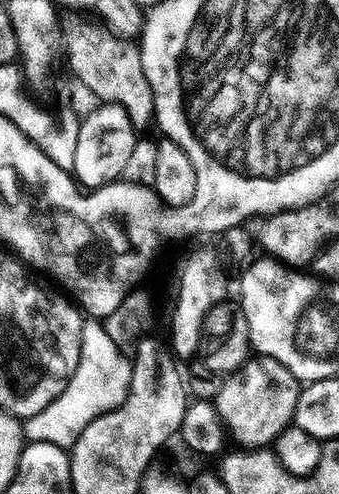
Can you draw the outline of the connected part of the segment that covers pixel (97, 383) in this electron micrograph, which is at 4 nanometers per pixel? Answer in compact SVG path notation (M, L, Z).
M87 320L81 332L81 356L69 384L41 412L22 423L23 437L27 442L48 442L54 446L70 448L85 432L93 420L117 408L125 400L131 383L132 359L127 358L120 346L109 338L109 332L99 320Z

